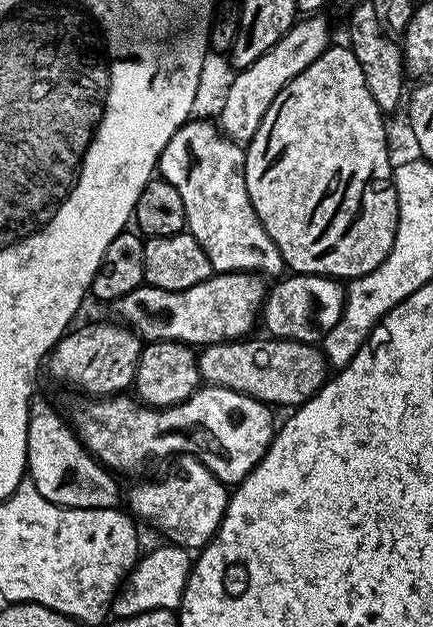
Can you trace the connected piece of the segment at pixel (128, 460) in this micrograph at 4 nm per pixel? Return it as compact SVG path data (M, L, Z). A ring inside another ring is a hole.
M205 384L182 403L168 409L145 407L132 395L80 400L84 401L74 402L69 407L67 416L85 448L107 470L117 474L140 473L147 467L148 461L155 457L168 457L171 453L176 453L175 455L197 457L219 481L232 487L243 481L246 475L250 475L253 467L266 455L274 436L273 410L269 406L263 401L247 397L238 391L230 391L221 385Z

